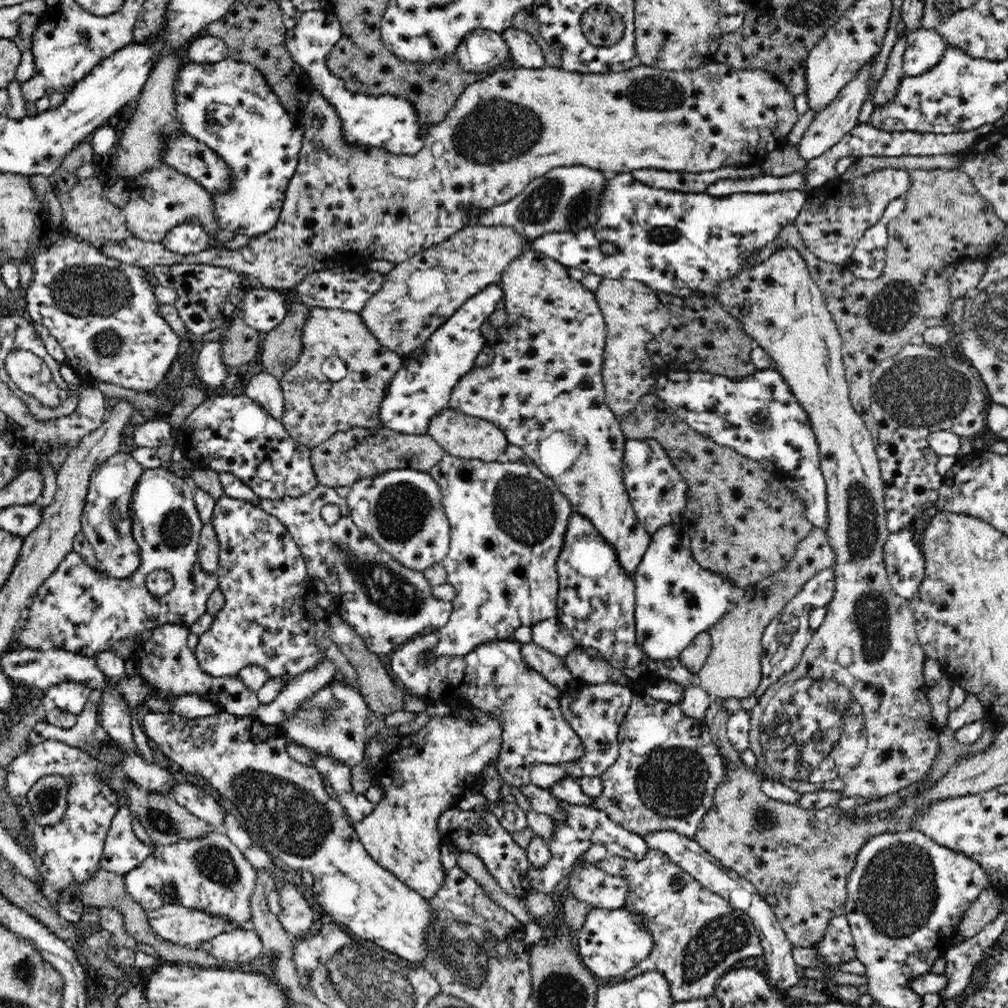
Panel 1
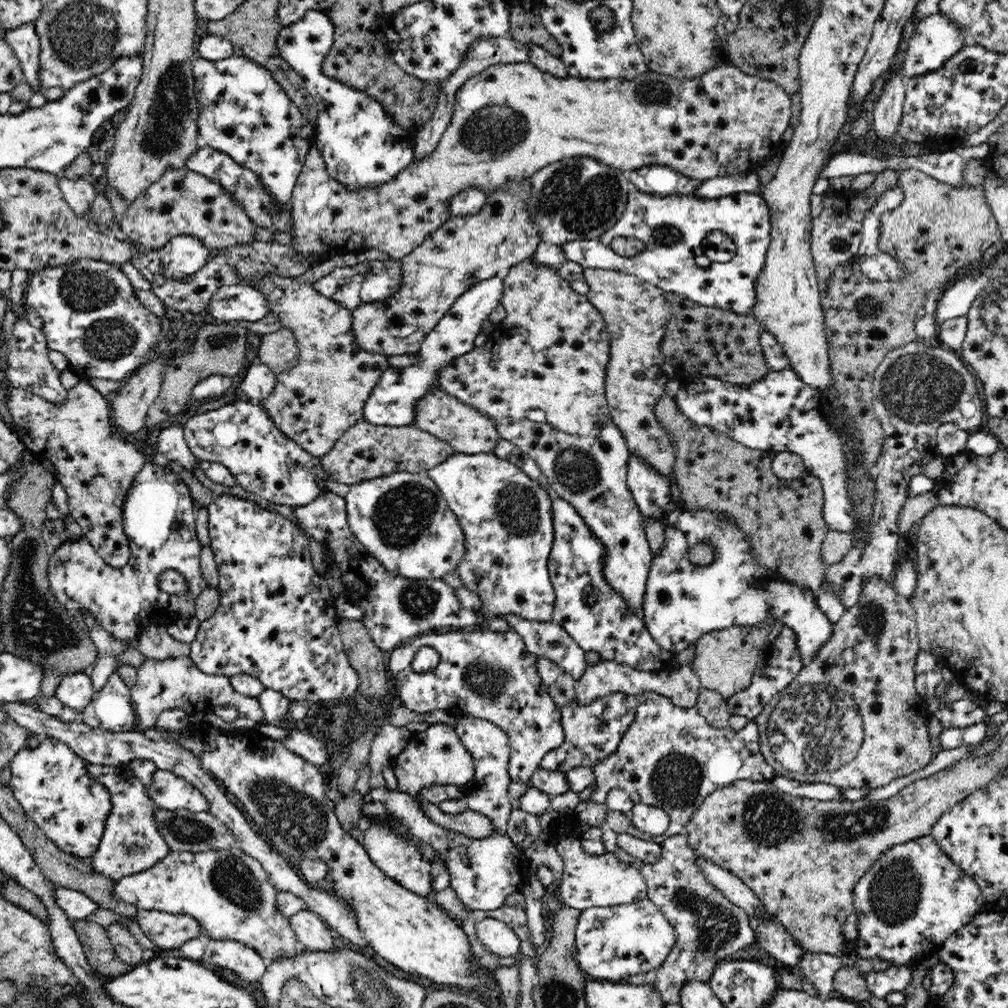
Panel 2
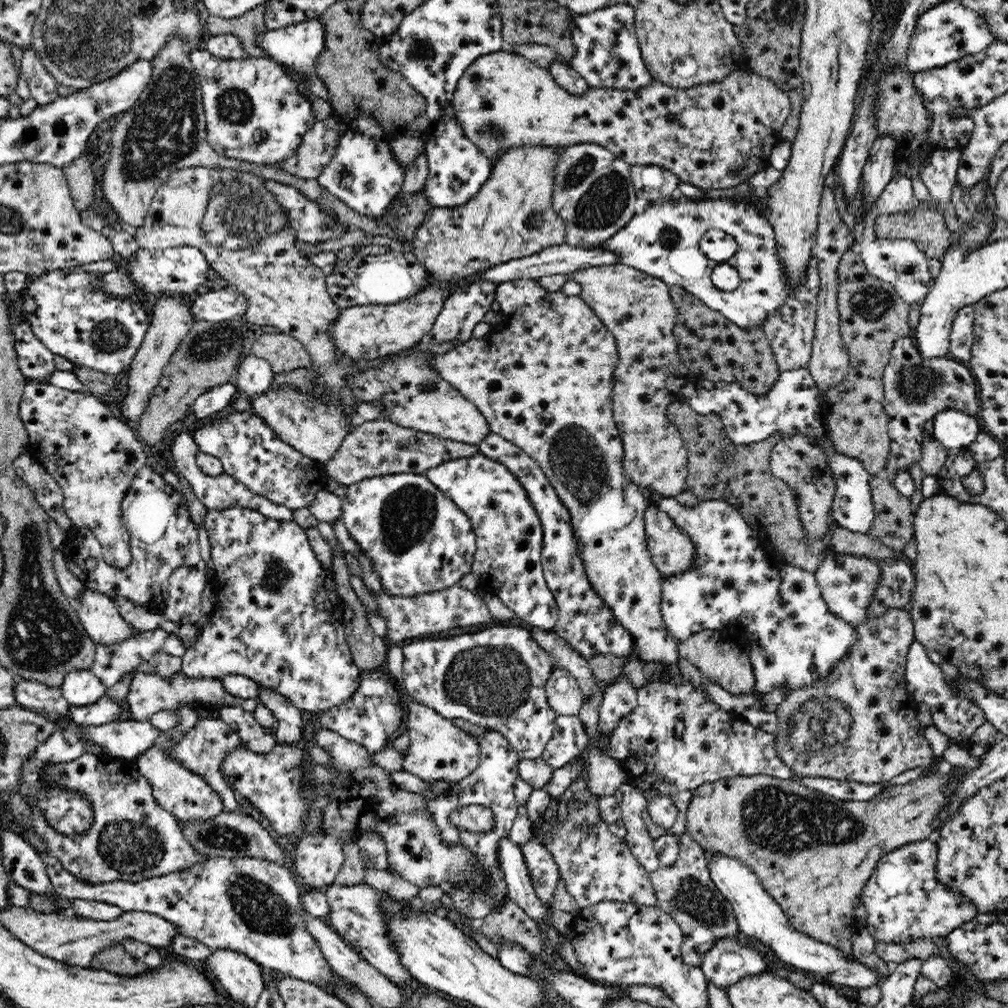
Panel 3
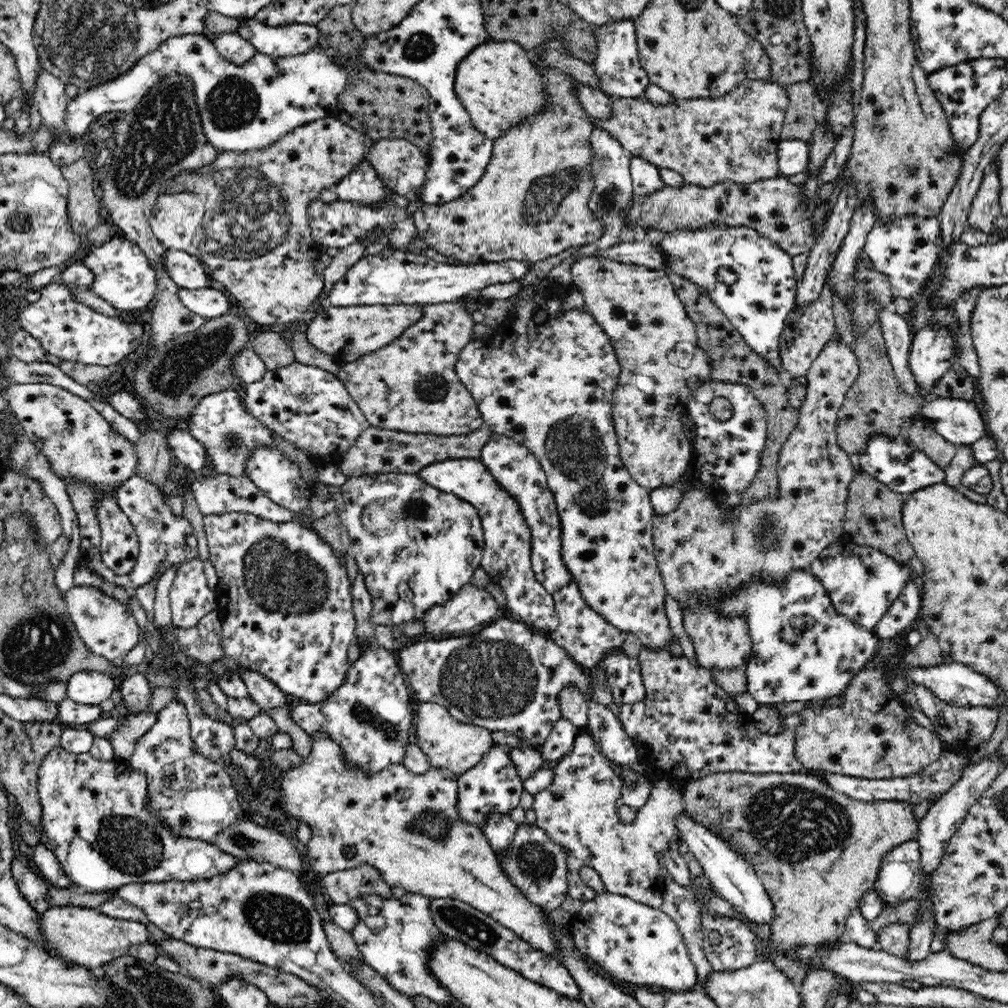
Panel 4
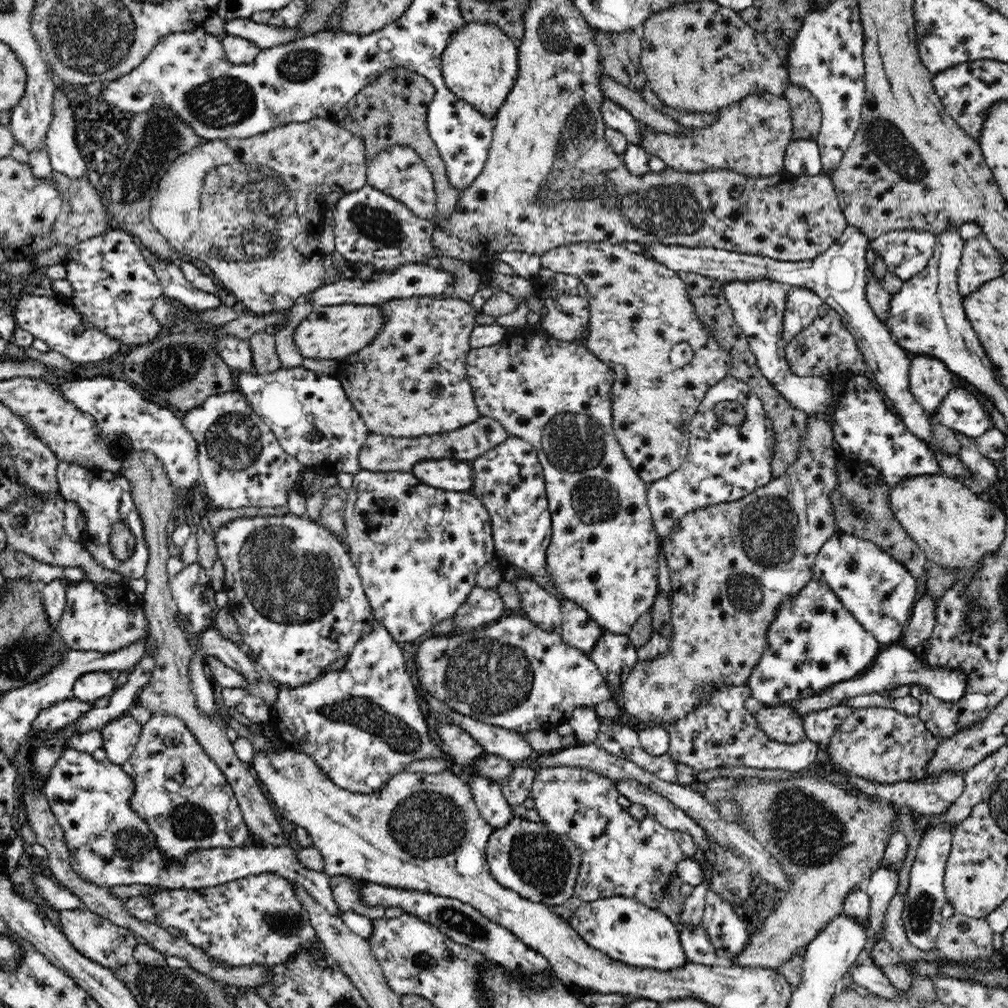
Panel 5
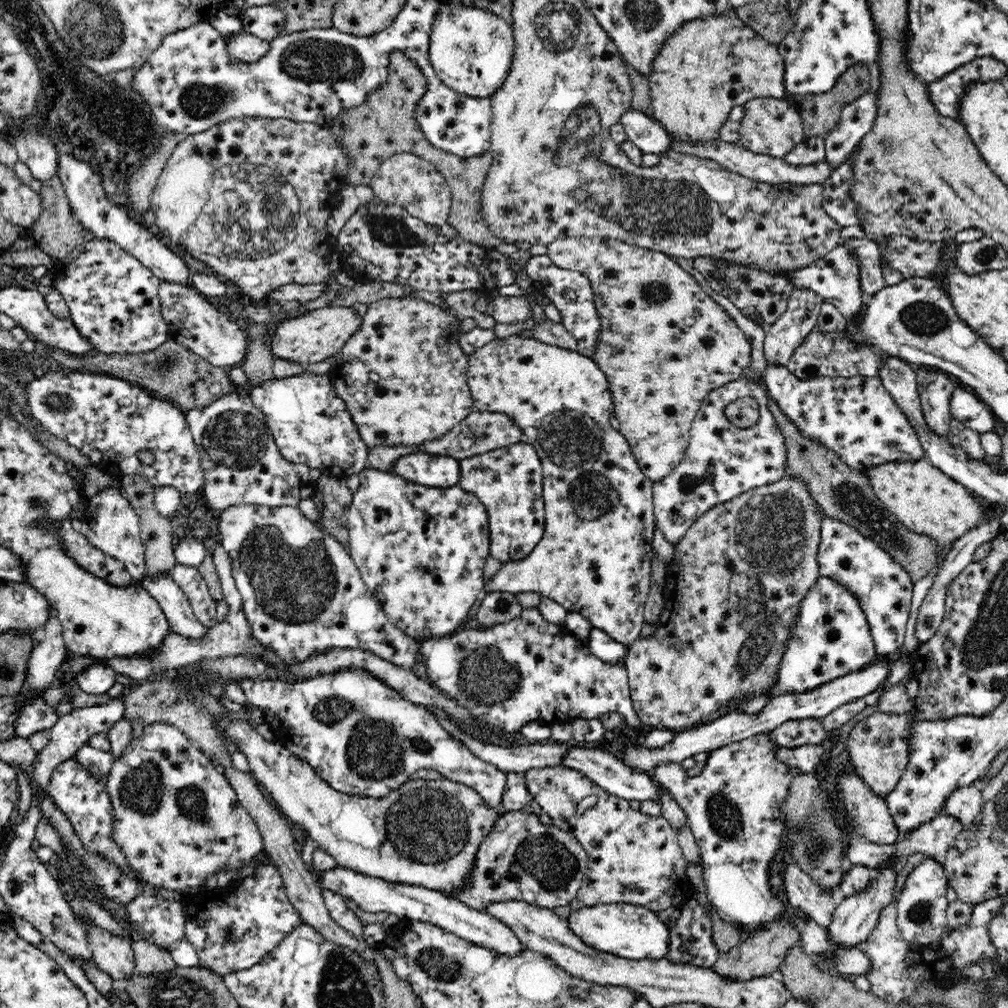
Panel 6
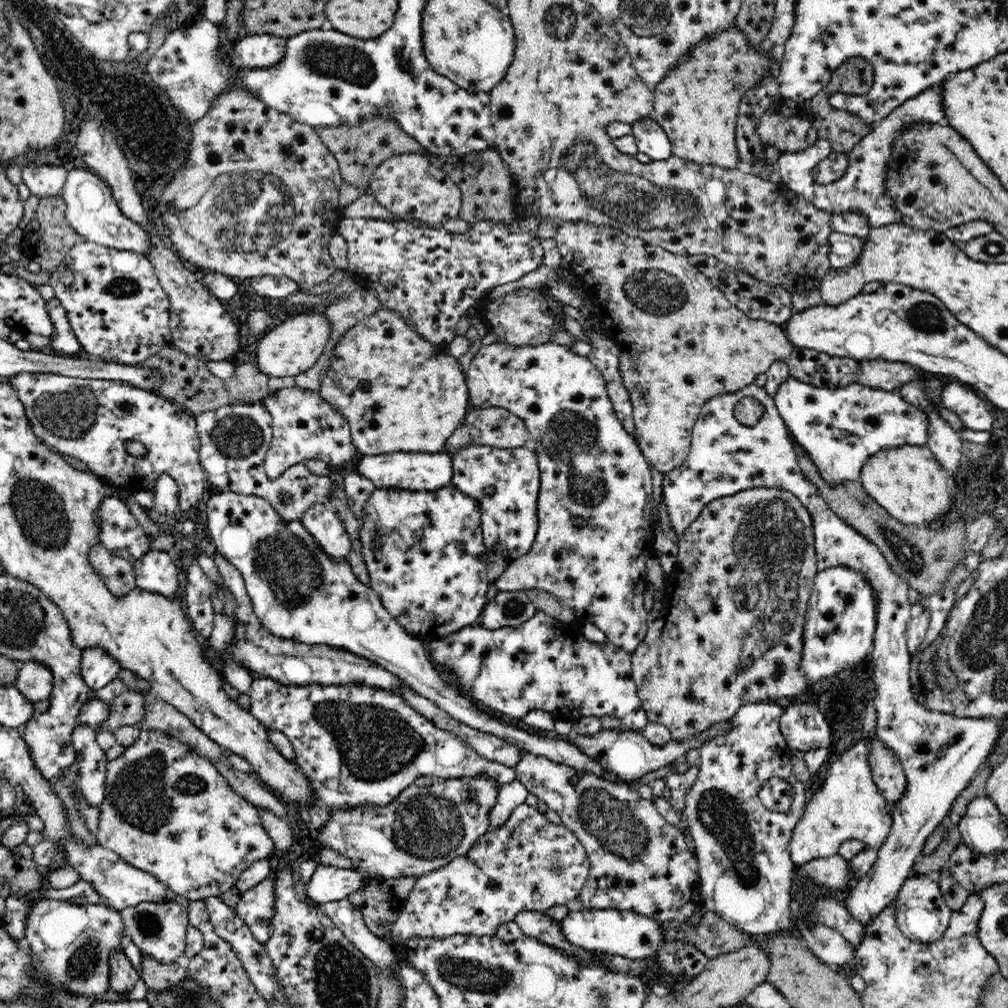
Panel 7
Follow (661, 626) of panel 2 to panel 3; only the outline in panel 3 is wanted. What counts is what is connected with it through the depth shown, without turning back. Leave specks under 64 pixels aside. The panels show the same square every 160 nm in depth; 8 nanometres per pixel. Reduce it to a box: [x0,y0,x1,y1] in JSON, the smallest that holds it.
[656,496,858,695]

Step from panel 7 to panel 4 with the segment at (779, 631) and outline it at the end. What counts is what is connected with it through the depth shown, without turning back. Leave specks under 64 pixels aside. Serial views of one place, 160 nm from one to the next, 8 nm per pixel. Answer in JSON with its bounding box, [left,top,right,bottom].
[652,337,859,670]

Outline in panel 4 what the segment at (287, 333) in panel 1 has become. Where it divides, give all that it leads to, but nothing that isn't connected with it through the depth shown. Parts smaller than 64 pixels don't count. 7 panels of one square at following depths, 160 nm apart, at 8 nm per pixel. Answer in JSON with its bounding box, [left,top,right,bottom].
[251,330,294,370]

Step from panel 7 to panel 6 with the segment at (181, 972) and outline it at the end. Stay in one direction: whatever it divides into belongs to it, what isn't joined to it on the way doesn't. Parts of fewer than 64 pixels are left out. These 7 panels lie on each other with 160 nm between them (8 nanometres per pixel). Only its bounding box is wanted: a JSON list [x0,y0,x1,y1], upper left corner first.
[131,937,177,976]

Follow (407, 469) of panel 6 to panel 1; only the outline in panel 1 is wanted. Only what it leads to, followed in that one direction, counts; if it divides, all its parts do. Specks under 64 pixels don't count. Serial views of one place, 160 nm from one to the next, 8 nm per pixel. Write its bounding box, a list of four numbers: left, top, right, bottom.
[429,455,574,658]

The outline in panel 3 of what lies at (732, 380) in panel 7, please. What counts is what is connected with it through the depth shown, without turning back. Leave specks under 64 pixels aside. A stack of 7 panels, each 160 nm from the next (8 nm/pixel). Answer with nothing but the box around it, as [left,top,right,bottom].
[570,263,690,497]

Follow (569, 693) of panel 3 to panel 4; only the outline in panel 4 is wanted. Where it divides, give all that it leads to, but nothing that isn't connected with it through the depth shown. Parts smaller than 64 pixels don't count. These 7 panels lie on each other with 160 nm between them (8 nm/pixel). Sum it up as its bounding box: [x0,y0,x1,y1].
[532,687,684,909]

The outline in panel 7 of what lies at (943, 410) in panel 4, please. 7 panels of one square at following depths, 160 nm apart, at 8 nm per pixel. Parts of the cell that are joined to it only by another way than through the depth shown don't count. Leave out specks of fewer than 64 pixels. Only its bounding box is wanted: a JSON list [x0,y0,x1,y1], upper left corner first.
[941,379,994,431]

